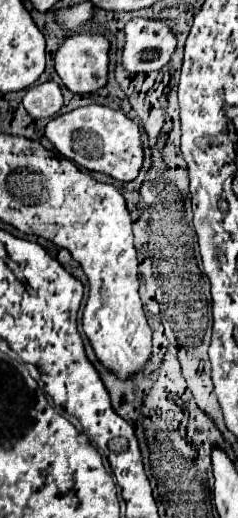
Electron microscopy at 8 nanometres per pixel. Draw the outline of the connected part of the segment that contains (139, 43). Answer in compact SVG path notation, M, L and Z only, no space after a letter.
M135 17L125 25L123 67L127 71L159 71L177 49L175 33L155 19Z

